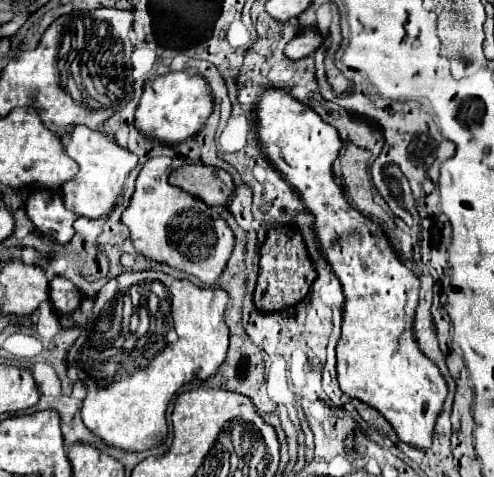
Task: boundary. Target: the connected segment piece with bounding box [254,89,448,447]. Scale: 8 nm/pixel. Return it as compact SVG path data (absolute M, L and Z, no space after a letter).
M266 89L254 107L256 113L256 129L258 141L262 145L262 153L268 163L284 177L286 183L294 187L300 195L306 211L314 215L314 233L320 243L320 251L330 263L334 275L342 283L344 291L344 311L342 311L342 335L336 345L336 367L340 389L358 401L368 403L376 411L384 415L384 419L394 427L400 441L410 443L414 447L430 447L434 423L438 413L442 411L442 403L446 399L448 387L442 379L438 367L416 347L412 323L414 311L418 303L418 277L396 257L386 233L380 225L364 217L360 211L348 205L342 189L334 181L332 163L338 157L342 147L338 131L324 123L318 113L308 109L308 105L294 99L284 89Z

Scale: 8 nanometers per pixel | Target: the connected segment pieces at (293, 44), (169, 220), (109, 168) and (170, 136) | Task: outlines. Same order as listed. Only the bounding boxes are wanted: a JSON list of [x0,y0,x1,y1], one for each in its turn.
[[284,27,322,59],[120,157,234,285],[62,127,138,219],[136,71,214,145]]

